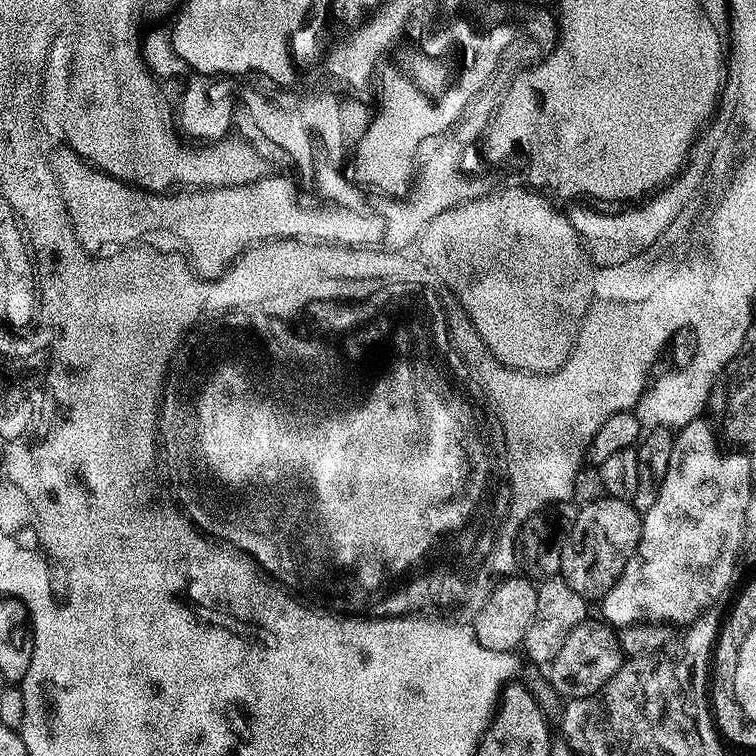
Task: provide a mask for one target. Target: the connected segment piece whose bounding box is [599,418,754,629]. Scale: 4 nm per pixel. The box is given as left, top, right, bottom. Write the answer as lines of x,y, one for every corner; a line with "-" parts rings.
704,418
689,422
675,433
666,478
662,478
654,506
643,513
640,521
640,541
636,552
630,562
626,562
626,570
622,570
618,582
614,582
599,605
599,615
609,625
617,629
643,622
684,626
707,609
711,600
718,599
727,590
730,578
726,574
733,570
732,560
739,550
741,553
746,540
745,510
749,498
753,496
754,482
750,478
749,457
740,450
733,451
733,456
727,456
720,452
716,440
718,436
713,425

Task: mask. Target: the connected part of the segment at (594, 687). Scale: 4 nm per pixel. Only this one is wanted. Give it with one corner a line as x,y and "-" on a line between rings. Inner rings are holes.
589,618
583,624
574,626
570,638
566,638
562,650
558,650
558,654
546,668
553,690
568,700
586,698
600,692
602,686
606,686
606,682
614,678
614,674
626,659
620,650
619,635
607,623
595,619

